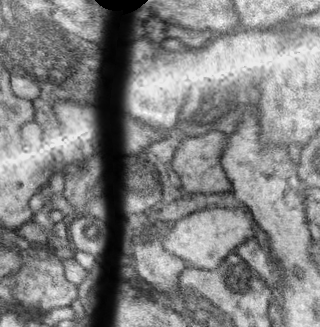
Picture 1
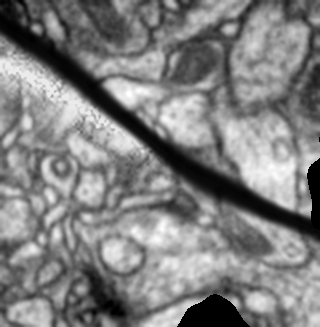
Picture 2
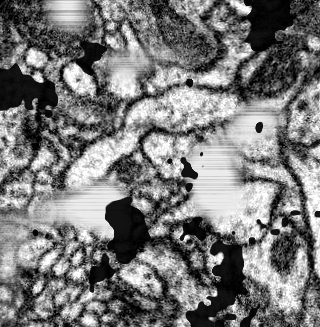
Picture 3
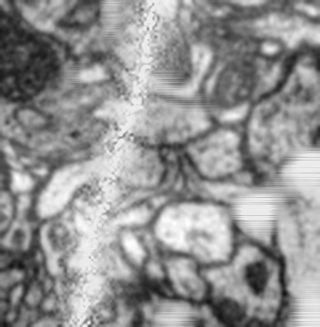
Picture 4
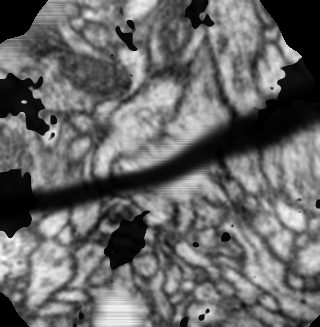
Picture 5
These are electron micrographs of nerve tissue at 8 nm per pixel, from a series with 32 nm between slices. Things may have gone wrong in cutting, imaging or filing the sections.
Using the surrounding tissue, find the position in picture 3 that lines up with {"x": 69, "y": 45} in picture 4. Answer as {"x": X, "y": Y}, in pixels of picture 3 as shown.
{"x": 101, "y": 6}

